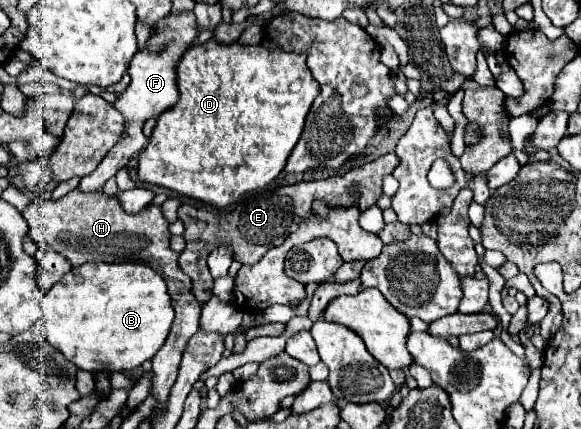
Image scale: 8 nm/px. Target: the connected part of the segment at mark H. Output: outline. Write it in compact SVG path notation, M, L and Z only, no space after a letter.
M78 189L70 191L58 201L52 199L34 199L30 207L22 213L28 227L30 237L34 241L40 241L46 247L52 247L54 251L68 257L68 261L76 267L86 261L108 261L108 263L146 263L154 271L162 275L162 279L168 285L168 293L172 297L172 305L176 311L170 335L166 343L160 347L160 351L152 357L154 365L154 389L152 395L158 397L156 413L162 411L170 387L176 381L178 365L182 359L182 353L186 349L188 339L198 331L200 321L200 307L198 301L192 295L192 281L188 275L184 275L178 267L178 253L174 253L168 247L170 231L168 223L162 217L160 207L150 205L138 215L126 215L122 211L122 205L116 197L106 197L102 191L96 193L82 193Z

